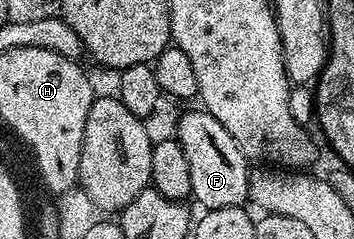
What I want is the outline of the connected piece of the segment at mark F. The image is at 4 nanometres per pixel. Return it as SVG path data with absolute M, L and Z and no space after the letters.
M203 110L184 112L176 124L174 138L182 146L186 162L190 162L191 199L197 200L201 209L238 208L249 199L250 162L242 154L238 142L230 138L230 130L226 130L218 118Z

